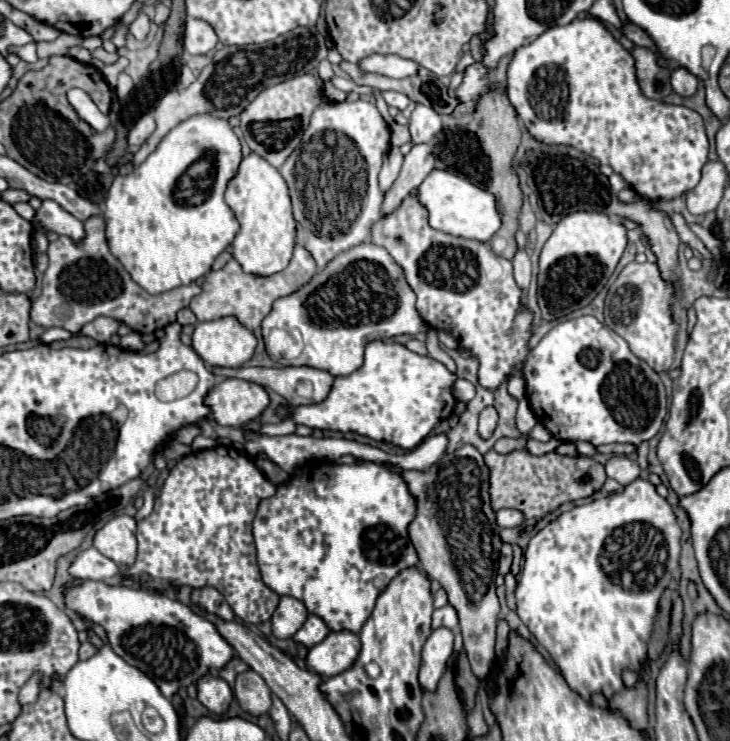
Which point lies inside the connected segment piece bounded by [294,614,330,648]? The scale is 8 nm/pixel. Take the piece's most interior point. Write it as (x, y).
(315, 630)

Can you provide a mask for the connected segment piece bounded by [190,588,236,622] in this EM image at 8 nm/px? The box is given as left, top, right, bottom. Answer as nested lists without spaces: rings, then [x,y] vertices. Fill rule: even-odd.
[[[198,588],[198,590],[192,590],[192,596],[190,596],[190,602],[198,608],[202,608],[206,614],[214,614],[218,616],[220,620],[234,620],[234,612],[230,610],[230,606],[226,604],[224,596],[214,590],[214,588]]]

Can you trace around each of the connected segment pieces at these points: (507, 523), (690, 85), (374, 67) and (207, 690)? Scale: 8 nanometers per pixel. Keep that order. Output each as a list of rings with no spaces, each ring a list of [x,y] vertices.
[[[504,508],[498,510],[498,526],[500,528],[520,528],[524,524],[524,514],[520,510],[512,510],[512,508]]]
[[[686,68],[672,70],[670,82],[672,82],[672,90],[680,96],[692,96],[698,88],[698,78],[694,74],[690,74]]]
[[[368,56],[358,62],[358,68],[366,74],[382,74],[388,78],[406,78],[418,72],[418,64],[412,60],[402,60],[400,56]]]
[[[210,674],[198,680],[198,700],[208,708],[210,714],[222,716],[232,702],[232,690],[222,678]]]

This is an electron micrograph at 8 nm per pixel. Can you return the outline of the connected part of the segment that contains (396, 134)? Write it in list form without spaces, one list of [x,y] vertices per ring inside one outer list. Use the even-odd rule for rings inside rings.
[[[394,124],[390,130],[392,130],[392,144],[406,144],[406,142],[410,142],[408,126],[400,126],[400,124]]]

